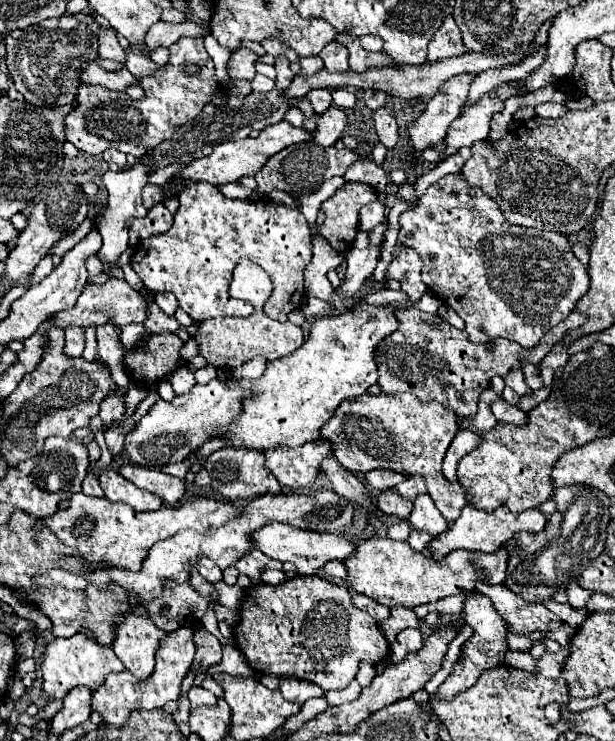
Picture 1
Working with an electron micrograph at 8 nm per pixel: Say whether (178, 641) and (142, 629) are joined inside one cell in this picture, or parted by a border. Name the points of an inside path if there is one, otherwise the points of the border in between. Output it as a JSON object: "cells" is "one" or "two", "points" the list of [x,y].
{"cells":"two","points":[[126,670],[130,671],[136,679],[148,679],[155,669],[158,647],[162,644],[162,639],[170,633]]}

